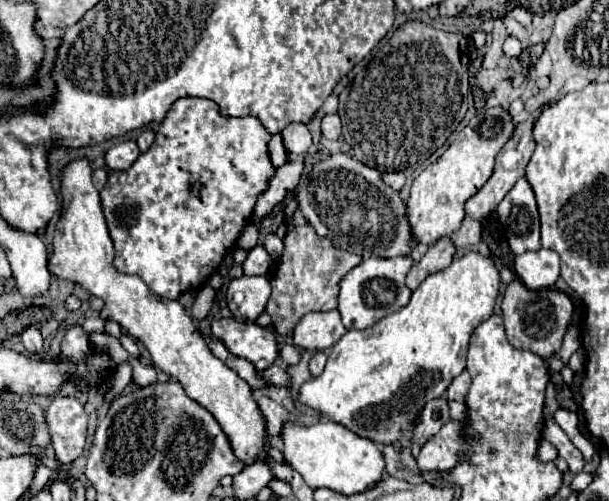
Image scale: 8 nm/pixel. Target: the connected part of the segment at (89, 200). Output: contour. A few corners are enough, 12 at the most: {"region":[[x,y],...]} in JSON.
{"region":[[88,160],[62,172],[48,270],[102,298],[100,316],[256,462],[264,418],[180,302],[114,268]]}

